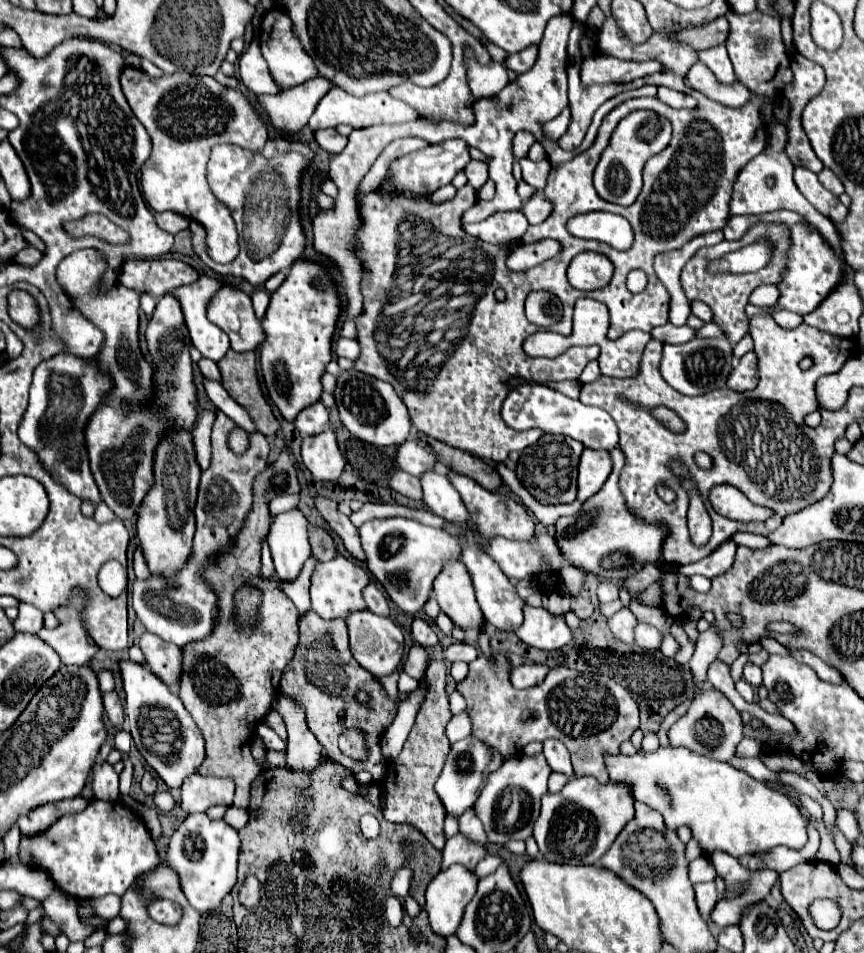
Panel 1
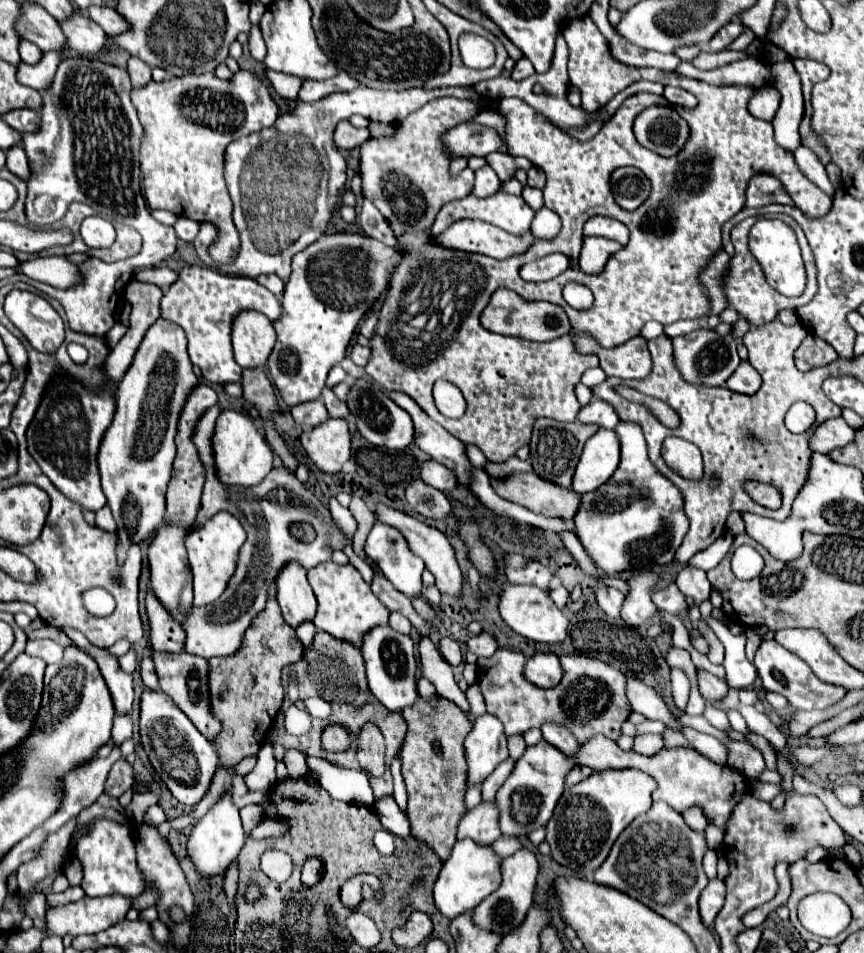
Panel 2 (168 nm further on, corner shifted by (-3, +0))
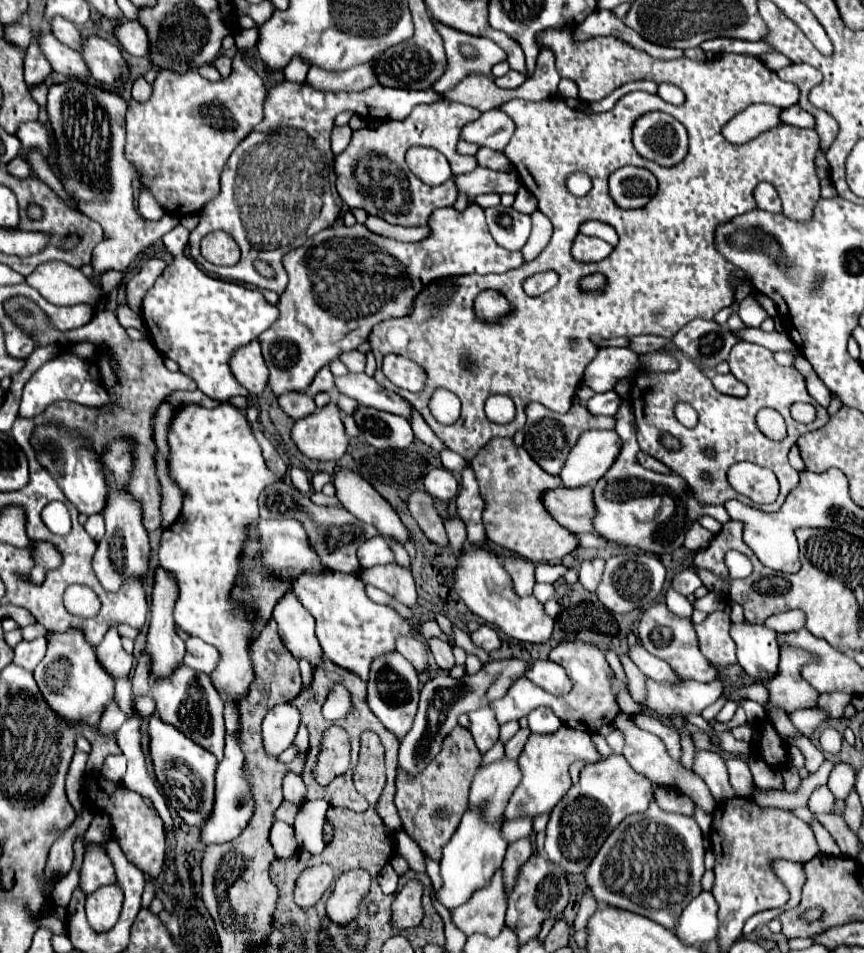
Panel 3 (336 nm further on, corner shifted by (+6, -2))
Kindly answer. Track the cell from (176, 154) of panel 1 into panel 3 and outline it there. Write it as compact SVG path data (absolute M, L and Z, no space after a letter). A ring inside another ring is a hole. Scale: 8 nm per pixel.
M240 56L232 62L232 74L220 82L208 82L198 72L174 74L170 70L160 70L152 86L152 96L146 102L128 102L126 158L138 170L140 190L150 190L166 214L176 218L192 216L218 196L220 172L228 156L256 128L256 124L262 122L266 88L262 78Z

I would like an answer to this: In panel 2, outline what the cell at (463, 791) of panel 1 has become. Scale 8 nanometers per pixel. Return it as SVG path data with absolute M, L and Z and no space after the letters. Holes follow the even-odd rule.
M481 714L473 722L471 734L465 738L465 756L467 756L467 784L473 786L483 782L507 754L507 738L503 724L493 714Z

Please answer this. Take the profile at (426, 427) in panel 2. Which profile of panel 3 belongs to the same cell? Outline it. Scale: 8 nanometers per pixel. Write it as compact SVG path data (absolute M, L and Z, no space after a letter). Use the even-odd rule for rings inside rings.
M348 374L346 378L336 378L336 390L358 400L358 404L380 408L384 412L392 412L398 416L404 416L408 422L412 422L412 406L408 400L400 398L396 392L390 392L374 382L368 374Z

